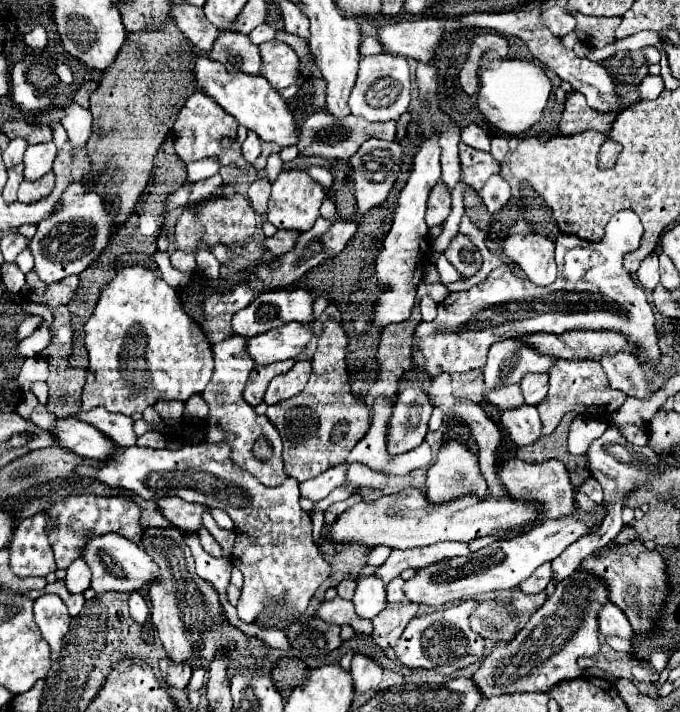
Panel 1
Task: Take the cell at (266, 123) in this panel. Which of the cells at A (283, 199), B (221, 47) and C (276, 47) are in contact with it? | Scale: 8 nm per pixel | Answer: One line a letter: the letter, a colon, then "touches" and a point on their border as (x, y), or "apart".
A: apart
B: touches (228, 69)
C: touches (268, 82)

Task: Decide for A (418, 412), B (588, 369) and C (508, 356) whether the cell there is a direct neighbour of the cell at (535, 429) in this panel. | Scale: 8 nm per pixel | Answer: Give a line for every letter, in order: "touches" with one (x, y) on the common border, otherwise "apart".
A: apart
B: touches (539, 419)
C: apart

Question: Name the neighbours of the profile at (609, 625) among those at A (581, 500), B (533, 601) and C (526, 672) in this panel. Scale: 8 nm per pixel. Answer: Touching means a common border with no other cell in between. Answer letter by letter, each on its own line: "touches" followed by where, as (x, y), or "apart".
A: apart
B: apart
C: touches (597, 614)

